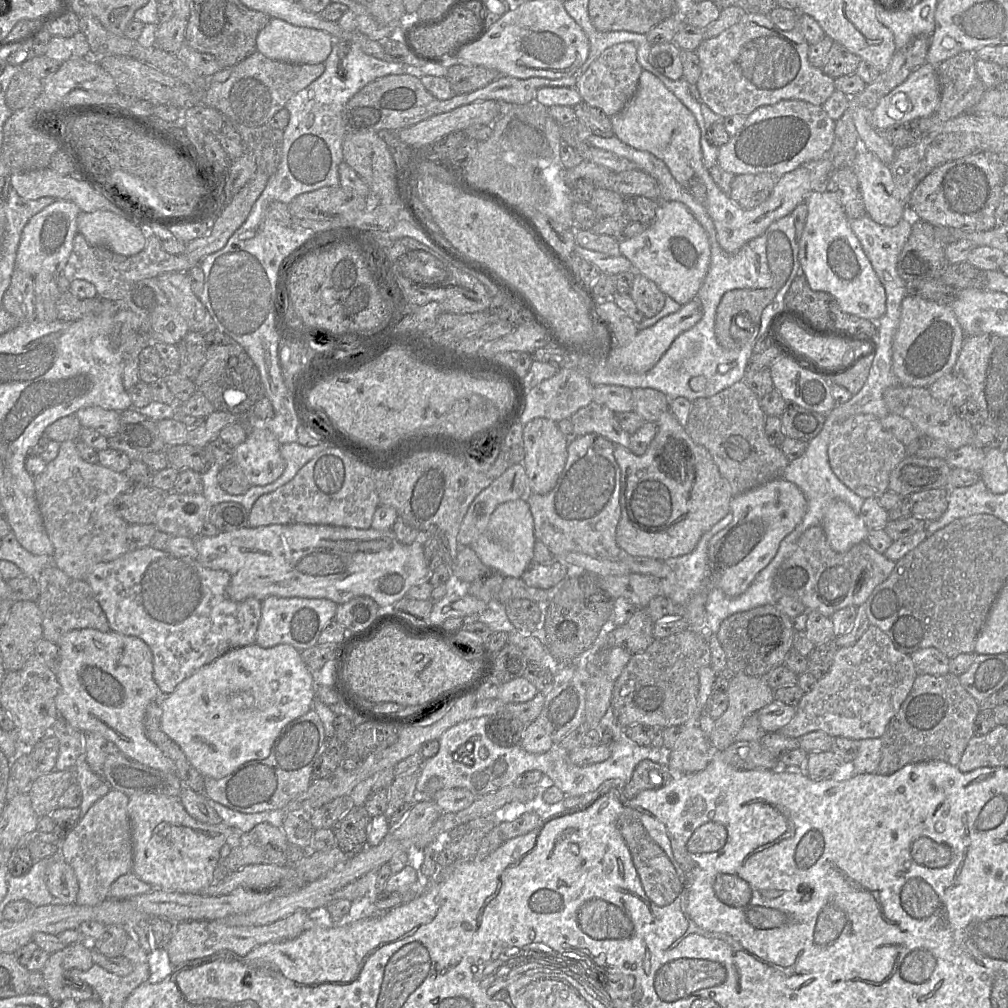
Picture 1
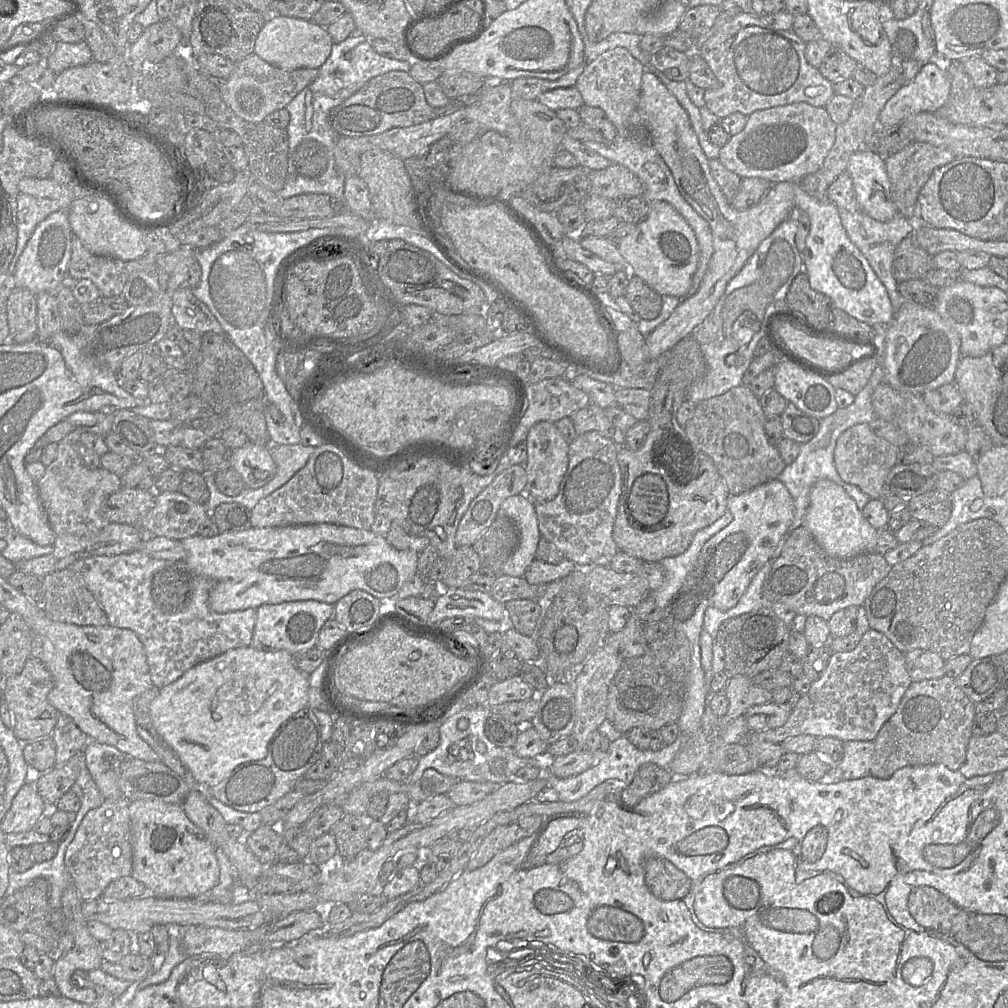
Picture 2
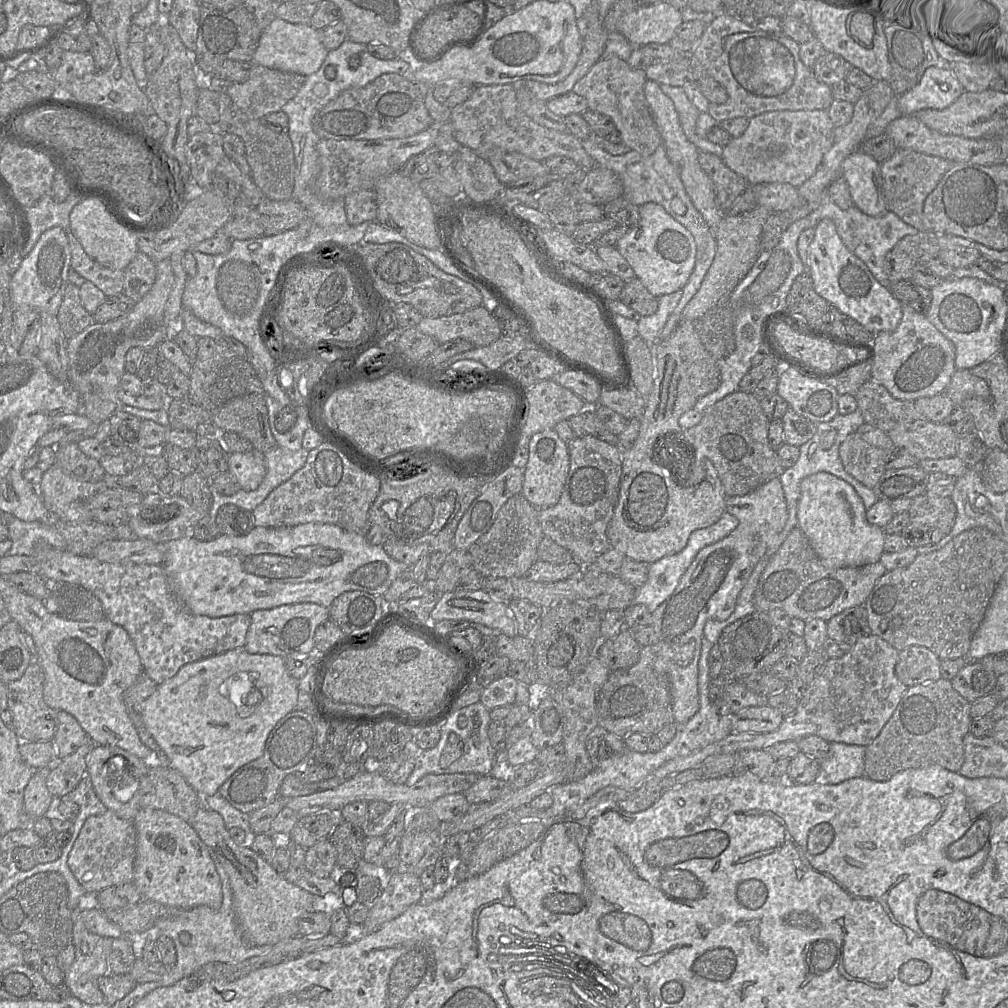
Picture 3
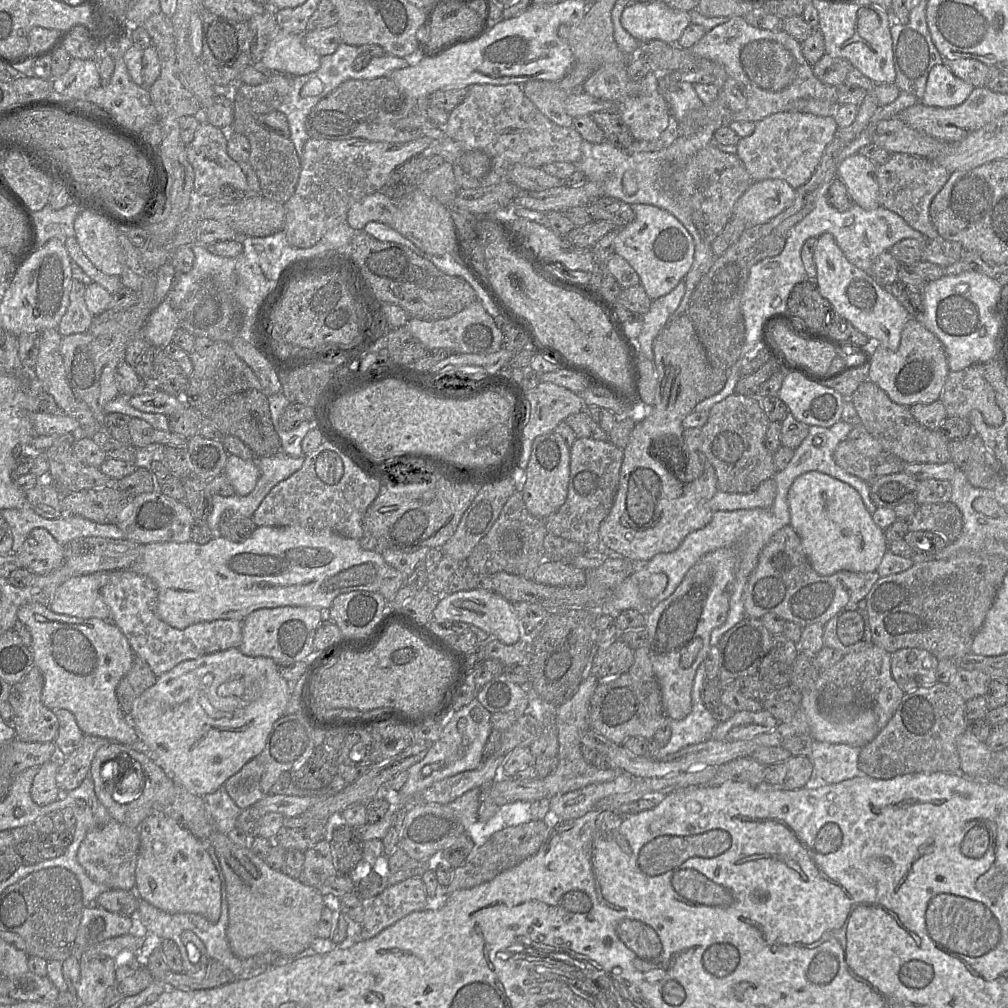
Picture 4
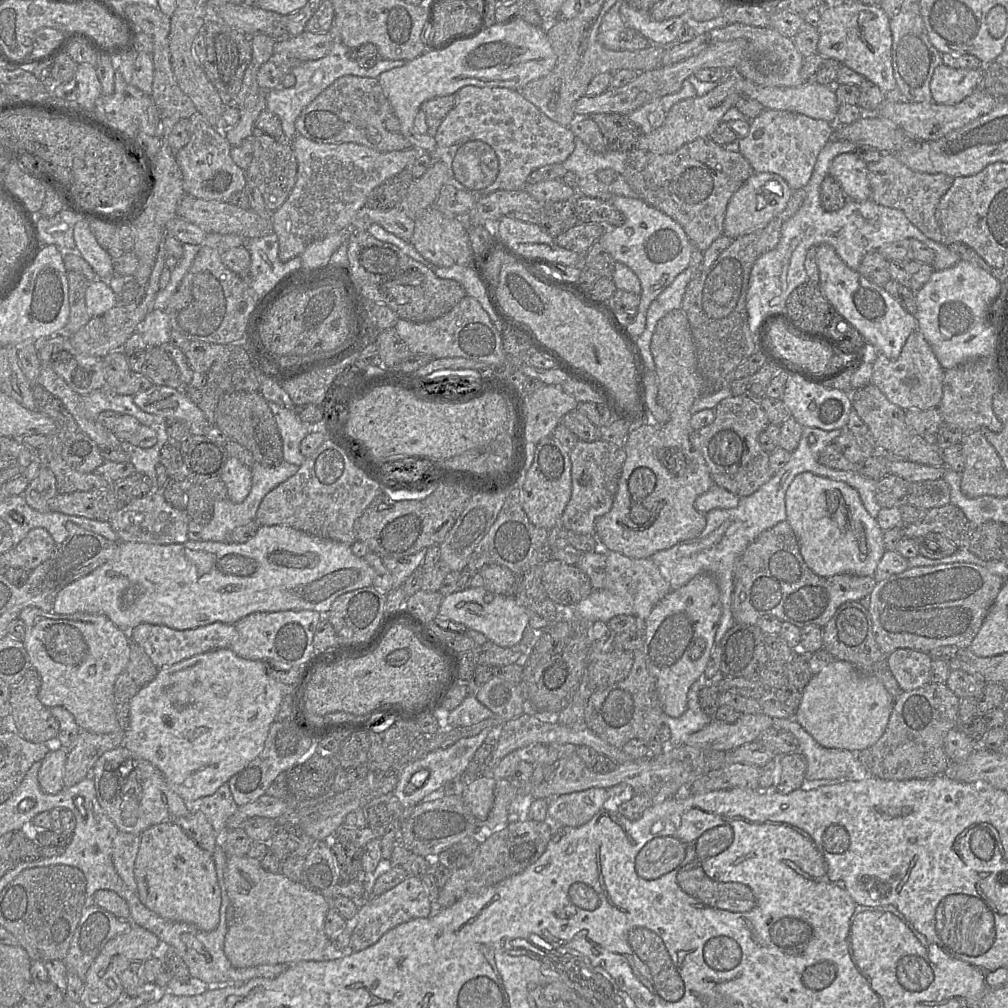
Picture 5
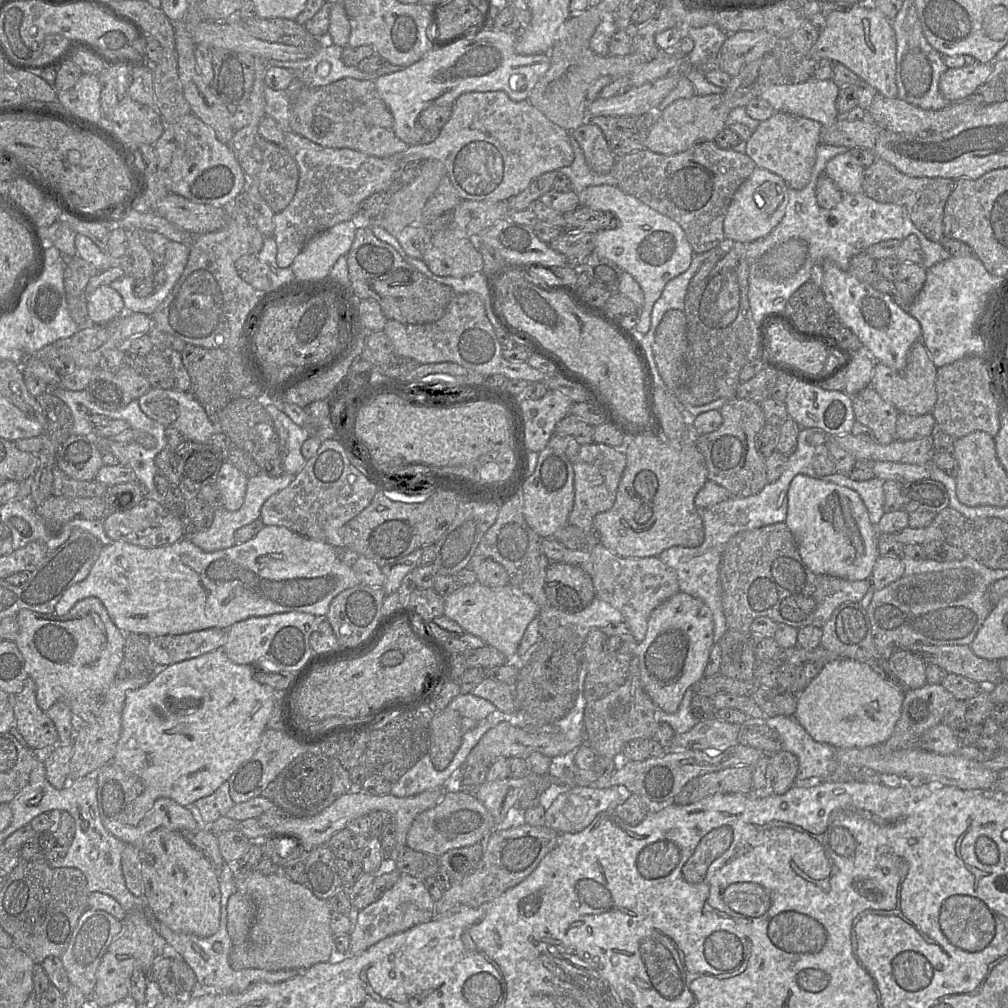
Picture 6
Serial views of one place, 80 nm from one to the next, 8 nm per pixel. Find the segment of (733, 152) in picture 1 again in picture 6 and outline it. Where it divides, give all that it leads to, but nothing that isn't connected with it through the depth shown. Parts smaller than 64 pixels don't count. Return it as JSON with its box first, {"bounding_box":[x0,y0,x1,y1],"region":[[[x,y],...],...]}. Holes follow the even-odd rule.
{"bounding_box":[745,112,822,189],"region":[[[775,112],[769,119],[760,121],[758,127],[746,141],[745,154],[758,168],[769,170],[780,176],[789,188],[803,189],[809,182],[816,160],[816,149],[820,142],[822,125],[815,121],[789,113]]]}

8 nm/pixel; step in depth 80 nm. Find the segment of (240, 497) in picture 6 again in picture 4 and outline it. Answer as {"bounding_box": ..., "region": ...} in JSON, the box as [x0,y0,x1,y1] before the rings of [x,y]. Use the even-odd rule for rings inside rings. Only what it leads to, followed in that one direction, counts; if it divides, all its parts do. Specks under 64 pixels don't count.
{"bounding_box":[224,456,260,496],"region":[[[228,456],[224,474],[234,488],[235,494],[245,496],[255,488],[260,476],[255,460],[244,460],[238,456]]]}

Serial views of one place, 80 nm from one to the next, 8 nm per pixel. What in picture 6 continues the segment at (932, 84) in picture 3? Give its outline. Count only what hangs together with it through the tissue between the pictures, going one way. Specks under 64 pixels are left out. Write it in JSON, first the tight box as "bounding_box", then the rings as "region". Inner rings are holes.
{"bounding_box":[939,63,1005,103],"region":[[[979,63],[948,68],[940,77],[939,90],[950,103],[970,98],[975,90],[994,75],[1003,75],[1005,63]]]}

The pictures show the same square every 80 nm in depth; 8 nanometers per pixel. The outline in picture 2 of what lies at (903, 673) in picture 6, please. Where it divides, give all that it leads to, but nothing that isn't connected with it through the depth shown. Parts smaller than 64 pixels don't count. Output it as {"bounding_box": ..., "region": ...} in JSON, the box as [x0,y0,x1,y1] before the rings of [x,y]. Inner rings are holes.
{"bounding_box":[905,649,945,682],"region":[[[914,649],[905,654],[906,670],[912,682],[943,677],[945,662],[938,654],[924,649]]]}

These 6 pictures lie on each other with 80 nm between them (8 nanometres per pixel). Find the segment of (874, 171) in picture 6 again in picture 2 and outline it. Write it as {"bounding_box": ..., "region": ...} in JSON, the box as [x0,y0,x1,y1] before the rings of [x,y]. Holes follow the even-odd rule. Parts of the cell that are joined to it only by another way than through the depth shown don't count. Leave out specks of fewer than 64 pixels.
{"bounding_box":[885,142,956,226],"region":[[[912,142],[901,151],[885,158],[891,198],[898,213],[914,222],[916,226],[923,224],[919,219],[919,193],[936,168],[949,164],[956,158],[951,150],[926,142]]]}

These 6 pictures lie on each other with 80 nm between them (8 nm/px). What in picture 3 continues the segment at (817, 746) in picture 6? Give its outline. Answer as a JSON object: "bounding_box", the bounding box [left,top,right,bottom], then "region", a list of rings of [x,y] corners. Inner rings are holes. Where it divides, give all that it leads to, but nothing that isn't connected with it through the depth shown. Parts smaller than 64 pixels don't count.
{"bounding_box":[814,742,866,784],"region":[[[833,742],[827,755],[819,761],[820,774],[814,783],[839,784],[864,776],[866,747]]]}

